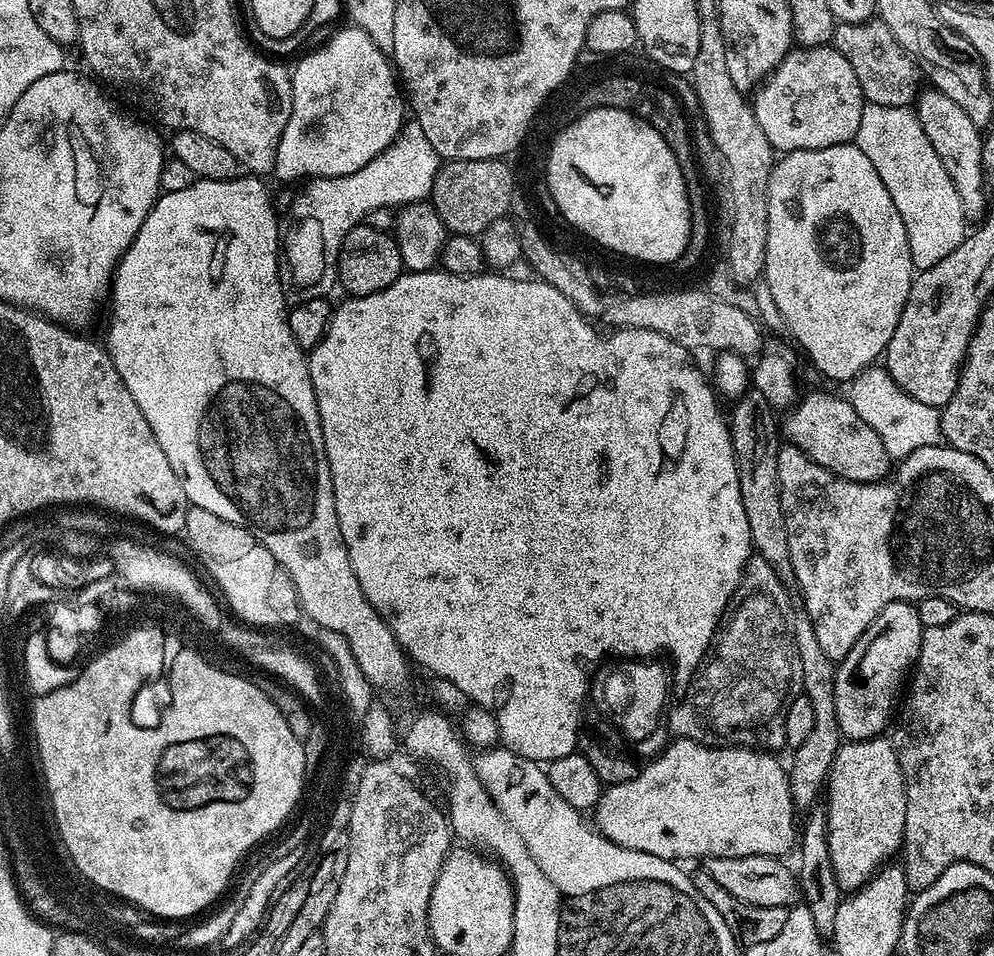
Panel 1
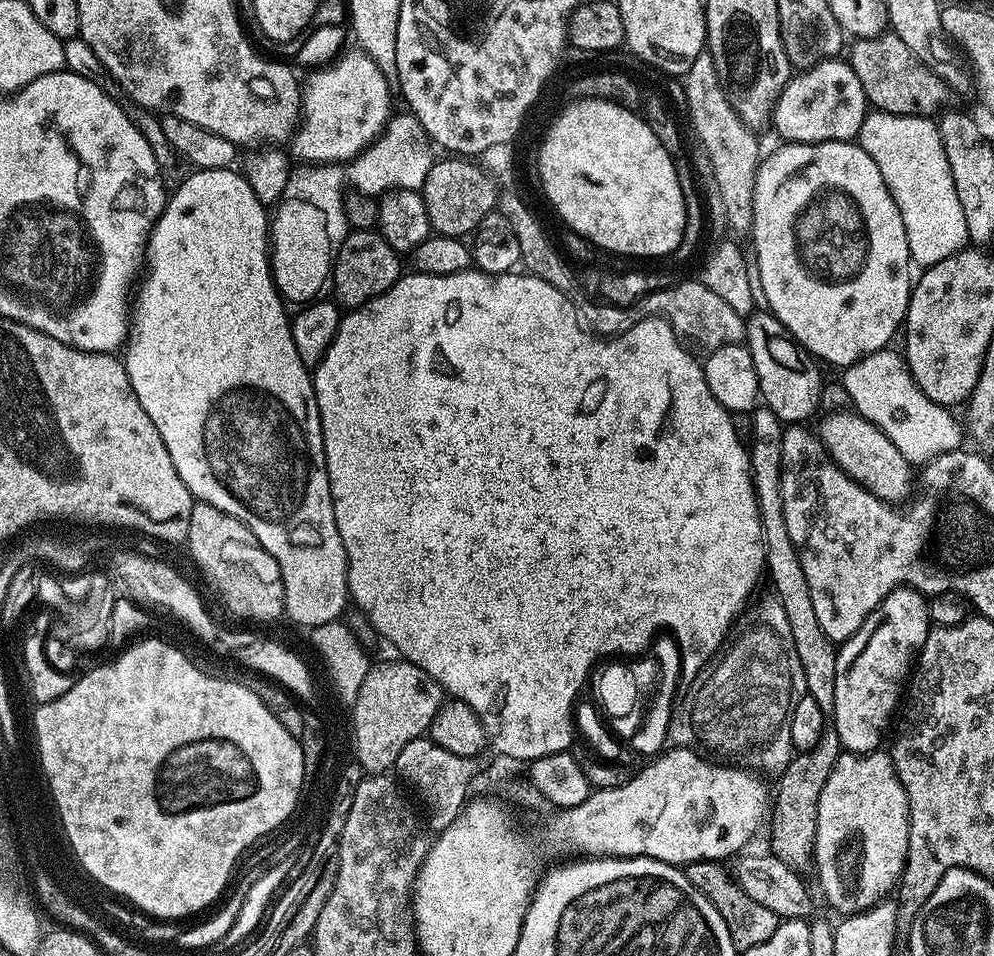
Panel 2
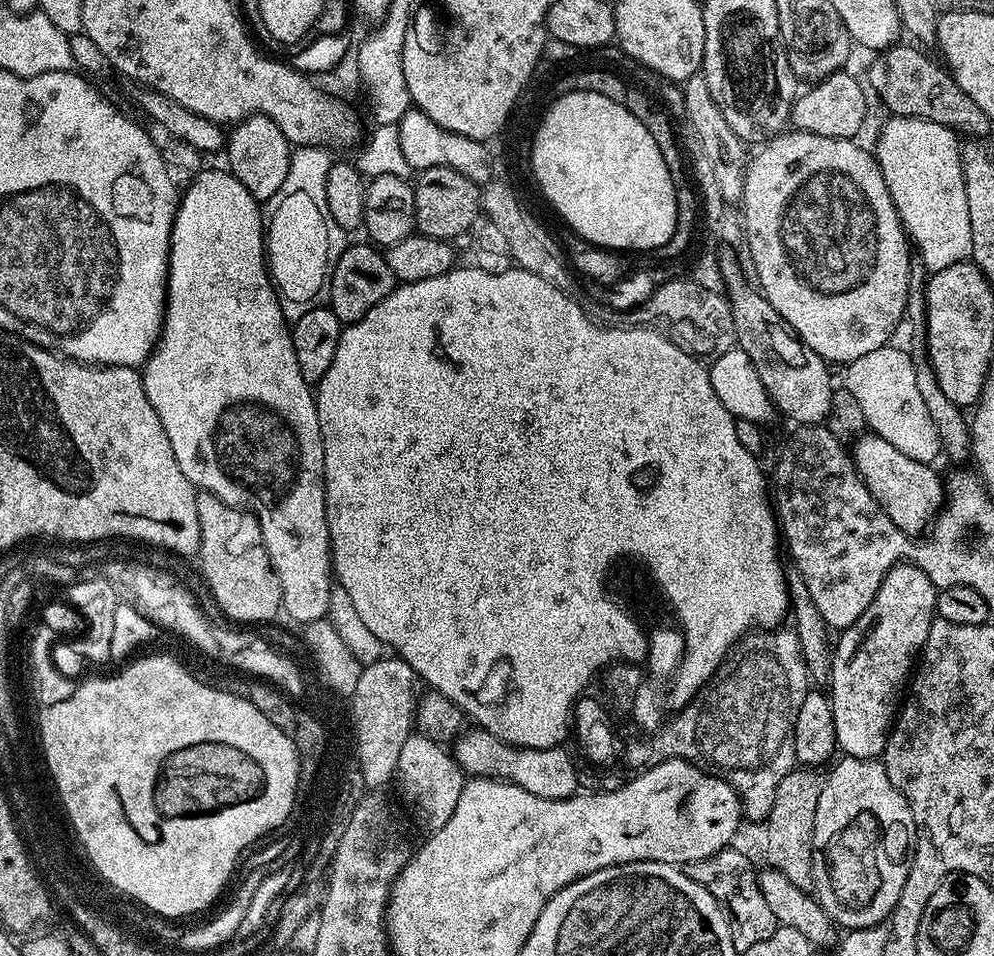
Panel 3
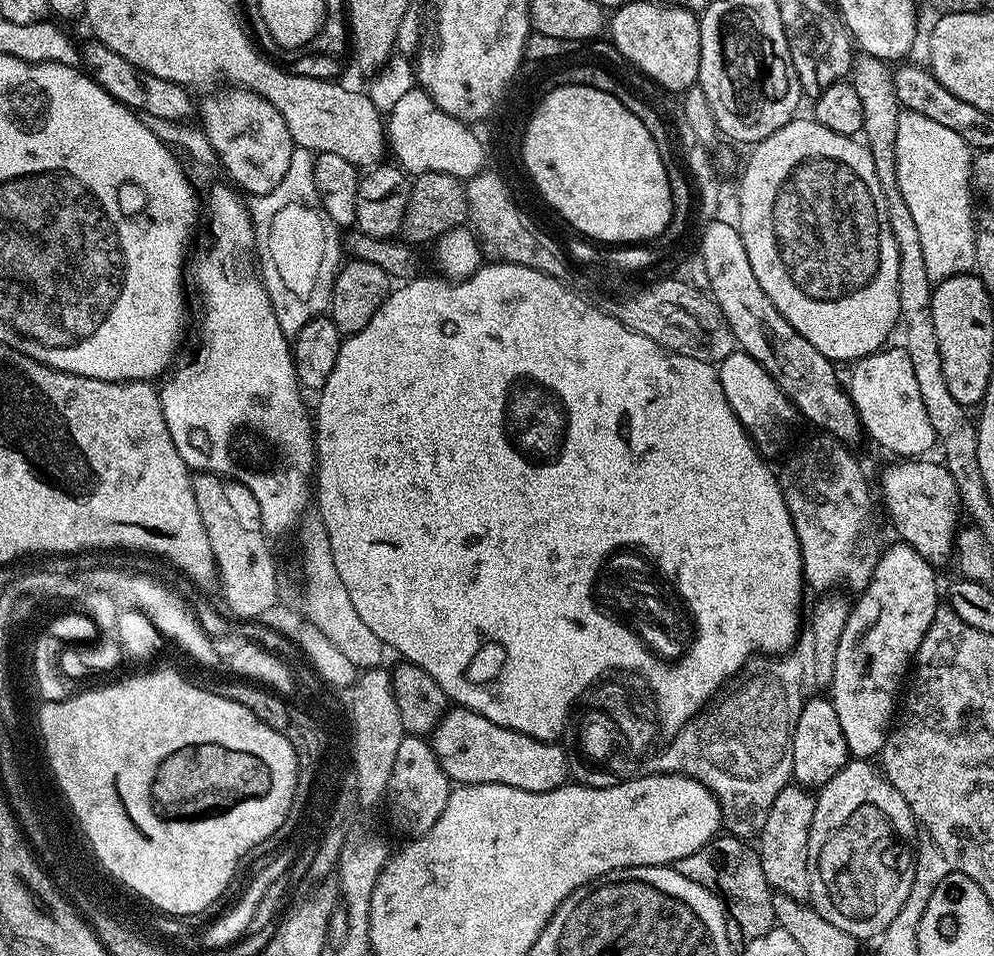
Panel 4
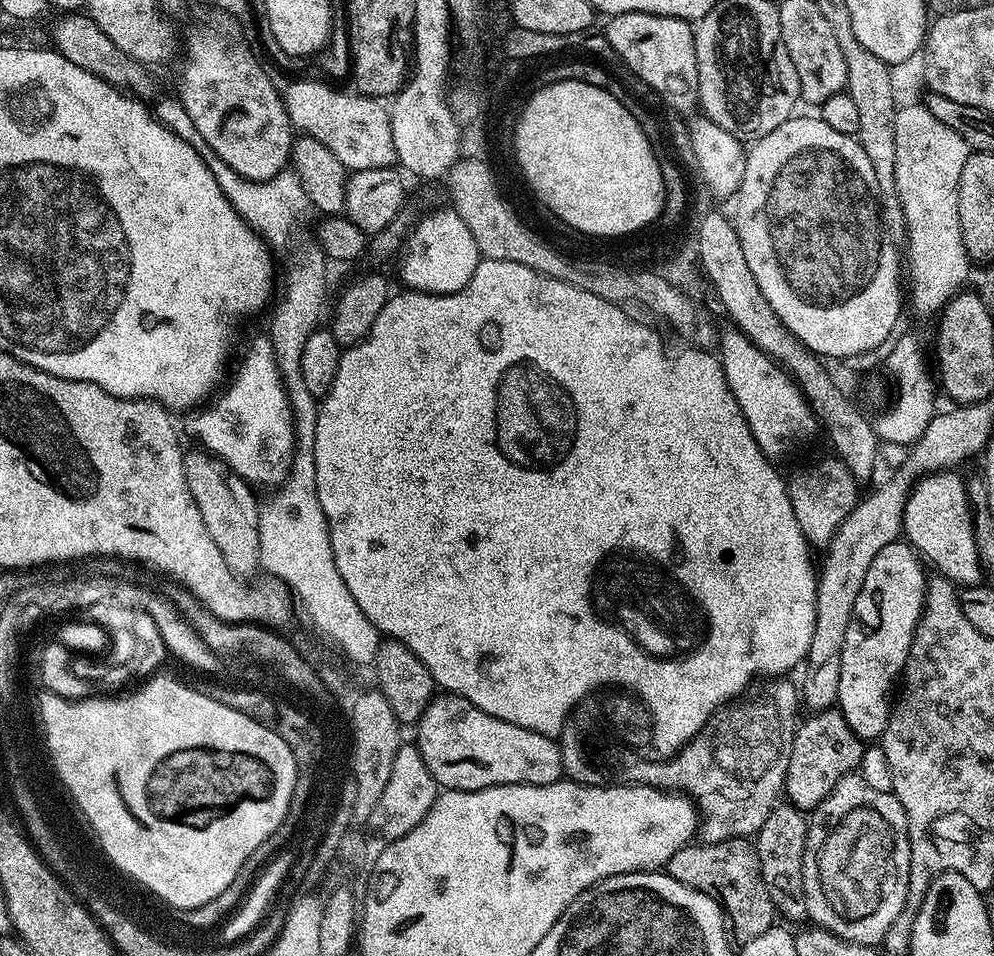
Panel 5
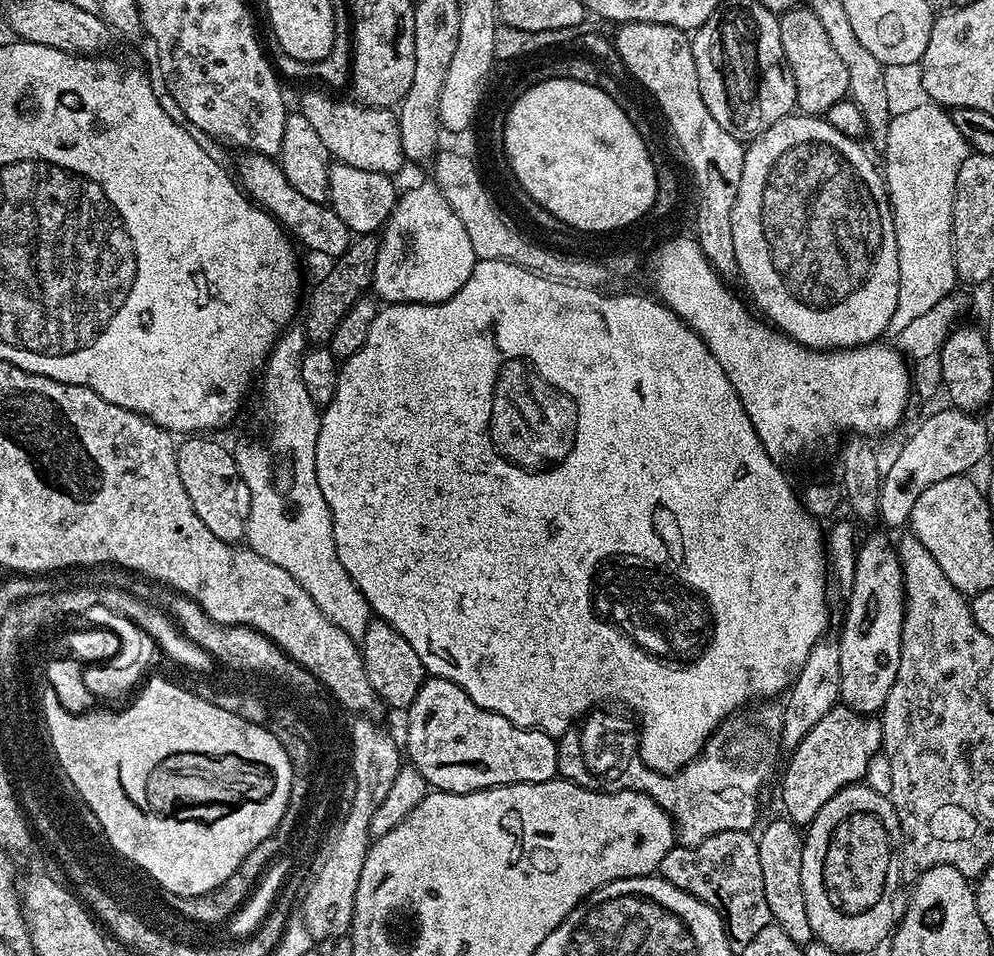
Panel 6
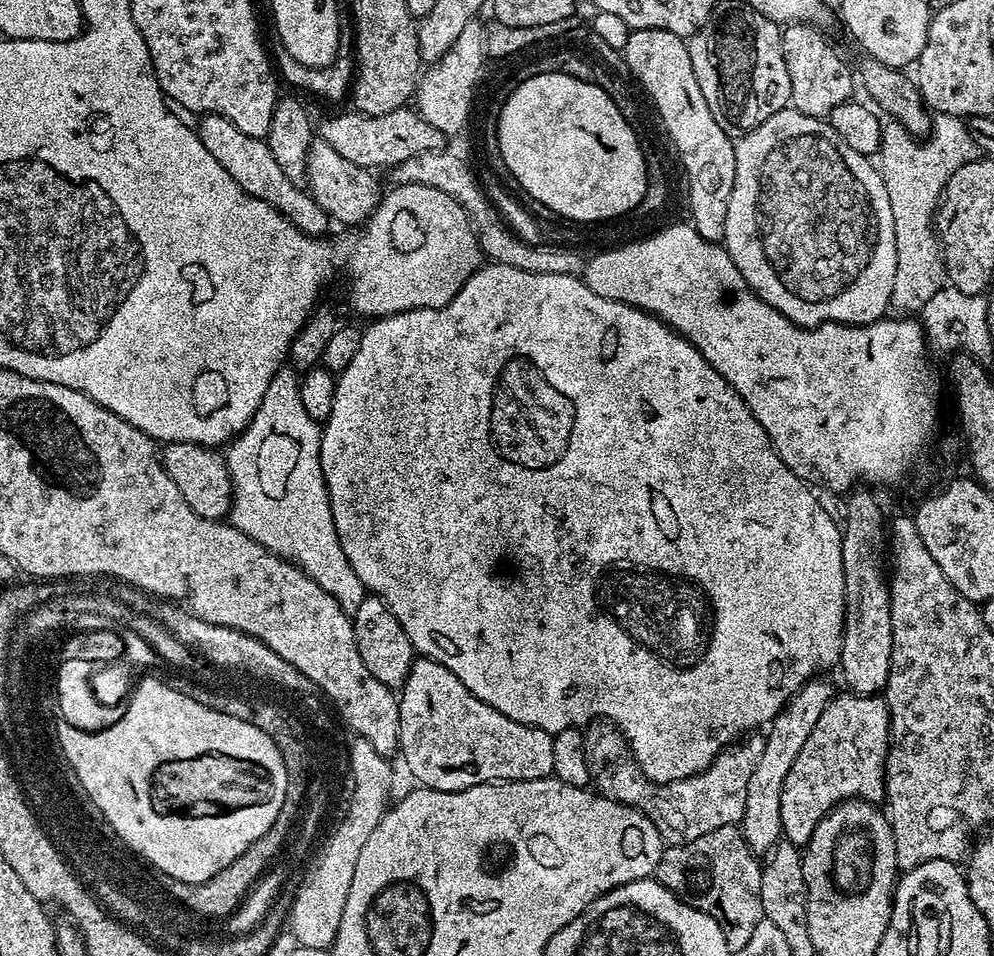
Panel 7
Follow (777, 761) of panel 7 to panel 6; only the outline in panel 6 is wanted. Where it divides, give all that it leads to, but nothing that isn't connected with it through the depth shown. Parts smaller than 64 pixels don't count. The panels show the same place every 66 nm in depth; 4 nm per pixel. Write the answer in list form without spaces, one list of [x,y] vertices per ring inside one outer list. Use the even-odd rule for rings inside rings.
[[[831,638],[819,640],[814,646],[814,650],[810,650],[810,658],[806,658],[806,662],[800,667],[800,672],[796,676],[795,682],[792,683],[792,687],[788,689],[786,693],[788,701],[783,701],[781,749],[797,748],[802,742],[802,738],[806,738],[806,734],[810,734],[810,730],[814,730],[814,726],[818,726],[818,722],[822,722],[822,718],[826,718],[826,714],[830,714],[830,710],[838,707],[841,703],[841,686],[839,643]]]

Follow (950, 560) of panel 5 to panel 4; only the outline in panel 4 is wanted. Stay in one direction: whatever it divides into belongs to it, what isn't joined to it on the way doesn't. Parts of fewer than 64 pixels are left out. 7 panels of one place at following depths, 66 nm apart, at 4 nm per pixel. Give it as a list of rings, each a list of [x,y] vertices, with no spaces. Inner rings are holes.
[[[904,458],[899,462],[892,462],[888,469],[880,476],[880,488],[884,491],[884,504],[888,507],[888,516],[896,527],[896,532],[903,543],[910,545],[922,558],[926,558],[933,566],[949,563],[954,552],[956,534],[960,518],[962,520],[962,509],[960,499],[957,496],[954,478],[950,470],[943,463],[928,460],[932,458]]]

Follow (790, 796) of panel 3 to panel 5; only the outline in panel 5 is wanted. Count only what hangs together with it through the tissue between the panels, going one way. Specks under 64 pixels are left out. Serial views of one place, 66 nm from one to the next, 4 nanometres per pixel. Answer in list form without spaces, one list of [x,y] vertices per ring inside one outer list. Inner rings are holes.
[[[787,802],[777,803],[776,807],[770,810],[770,818],[762,822],[754,837],[754,847],[758,854],[758,862],[762,870],[762,882],[766,882],[766,894],[770,894],[770,902],[777,913],[780,912],[788,920],[804,920],[807,917],[806,890],[802,878],[802,862],[806,850],[806,834],[808,833],[808,816],[793,804]]]

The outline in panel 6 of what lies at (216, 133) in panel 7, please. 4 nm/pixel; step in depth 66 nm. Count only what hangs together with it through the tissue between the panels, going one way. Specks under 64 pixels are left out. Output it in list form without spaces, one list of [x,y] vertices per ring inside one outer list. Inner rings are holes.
[[[245,151],[244,156],[236,164],[235,179],[247,197],[266,212],[270,213],[297,241],[301,240],[312,252],[320,256],[337,258],[348,249],[354,236],[349,232],[346,222],[334,214],[334,210],[327,203],[310,202],[310,198],[298,194],[294,186],[282,174],[279,163],[271,156],[259,156],[256,152]]]

